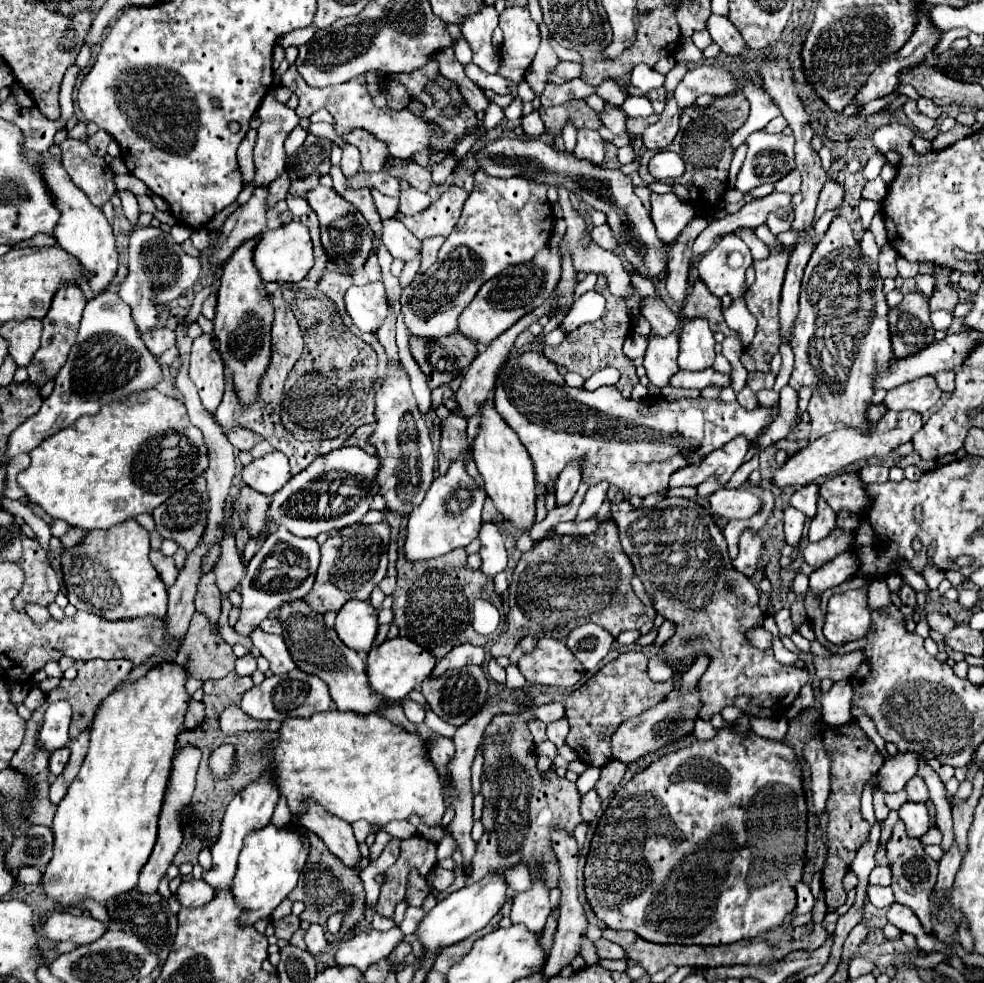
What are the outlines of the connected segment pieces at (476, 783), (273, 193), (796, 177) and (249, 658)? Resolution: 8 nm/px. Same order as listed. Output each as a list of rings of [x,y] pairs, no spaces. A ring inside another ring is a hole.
[[[482,747],[476,751],[476,757],[474,757],[474,763],[472,763],[472,789],[474,793],[480,791],[480,775],[482,775],[482,761],[484,761],[484,755],[482,755]]]
[[[286,167],[286,171],[276,179],[276,181],[272,181],[272,185],[270,185],[270,195],[268,195],[268,207],[272,207],[274,203],[278,203],[280,199],[284,199],[286,197],[286,193],[288,193],[288,189],[290,189],[290,177],[288,177],[288,173],[290,173],[290,169]]]
[[[794,169],[792,173],[788,173],[788,177],[780,179],[774,187],[778,193],[790,193],[790,195],[796,195],[800,191],[800,173]]]
[[[246,653],[244,657],[238,657],[236,661],[236,669],[238,675],[252,675],[256,671],[256,659],[252,653]]]

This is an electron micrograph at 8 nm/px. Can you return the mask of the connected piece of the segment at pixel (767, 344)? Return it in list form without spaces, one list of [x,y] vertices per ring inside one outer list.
[[[770,251],[768,261],[756,261],[754,269],[756,269],[756,281],[754,285],[746,291],[744,299],[746,299],[746,307],[748,311],[756,317],[758,327],[756,327],[756,337],[754,341],[744,349],[742,353],[742,365],[746,367],[748,373],[770,373],[770,365],[764,361],[764,353],[778,353],[778,345],[780,345],[780,319],[778,319],[778,305],[780,305],[780,289],[782,289],[782,281],[784,281],[784,271],[788,265],[788,251],[780,253],[780,251]]]

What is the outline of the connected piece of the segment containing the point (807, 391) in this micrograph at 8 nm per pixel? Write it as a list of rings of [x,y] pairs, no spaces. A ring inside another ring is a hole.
[[[802,387],[802,389],[798,390],[799,402],[798,402],[798,419],[796,424],[799,424],[802,421],[802,415],[807,410],[808,402],[812,395],[812,391],[809,387]]]

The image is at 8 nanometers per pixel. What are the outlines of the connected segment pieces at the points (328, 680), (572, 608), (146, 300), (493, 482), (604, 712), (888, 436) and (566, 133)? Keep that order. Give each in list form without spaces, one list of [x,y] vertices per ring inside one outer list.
[[[290,601],[278,609],[278,619],[284,623],[284,643],[298,669],[320,677],[328,687],[338,711],[352,711],[358,715],[380,713],[386,707],[386,701],[380,695],[372,695],[366,679],[366,667],[362,657],[346,647],[334,629],[326,627],[324,617],[314,613],[304,601]]]
[[[610,519],[592,535],[548,535],[532,551],[522,553],[508,587],[508,629],[490,647],[492,657],[510,657],[514,645],[526,635],[550,633],[556,639],[586,623],[598,623],[612,637],[626,629],[642,629],[654,621],[656,611],[646,607],[630,587],[634,575],[628,555],[622,551],[616,523]]]
[[[122,189],[120,199],[122,199],[124,215],[134,225],[134,231],[130,235],[130,245],[128,245],[128,275],[118,285],[116,291],[118,291],[120,299],[132,309],[132,319],[136,323],[138,333],[144,335],[156,327],[156,323],[160,319],[160,313],[158,313],[160,303],[178,299],[184,291],[194,287],[194,283],[198,281],[198,275],[200,275],[200,261],[196,257],[186,255],[182,251],[182,247],[172,239],[170,233],[166,233],[162,229],[154,229],[154,227],[140,229],[136,225],[140,211],[138,211],[136,195],[132,191]]]
[[[484,409],[482,415],[482,429],[472,443],[474,463],[484,477],[486,495],[494,501],[496,509],[502,513],[504,521],[512,527],[526,531],[534,525],[536,515],[536,481],[534,481],[534,467],[528,451],[510,429],[510,425],[498,415],[496,409]]]
[[[628,651],[618,655],[614,661],[604,665],[592,679],[588,679],[588,683],[584,683],[566,699],[566,717],[570,723],[566,745],[572,747],[578,759],[582,759],[586,765],[590,767],[606,765],[608,761],[612,761],[610,735],[616,731],[616,727],[624,723],[628,717],[652,709],[652,705],[660,703],[674,687],[676,687],[674,679],[668,679],[666,683],[650,681],[646,673],[644,653]]]
[[[886,411],[884,417],[870,429],[870,433],[864,437],[862,433],[858,433],[856,429],[838,429],[832,431],[820,439],[816,439],[814,443],[810,443],[806,449],[798,451],[796,455],[792,455],[782,467],[778,467],[776,471],[772,471],[772,483],[782,489],[782,487],[802,487],[808,485],[812,481],[816,481],[818,477],[828,477],[834,475],[838,471],[842,471],[846,465],[860,461],[860,459],[868,459],[874,455],[886,455],[888,451],[896,449],[898,445],[910,441],[922,427],[922,415],[912,413],[912,411]]]
[[[568,121],[568,125],[564,125],[562,139],[566,143],[566,151],[574,151],[574,145],[576,145],[576,127],[572,125],[572,121]]]

